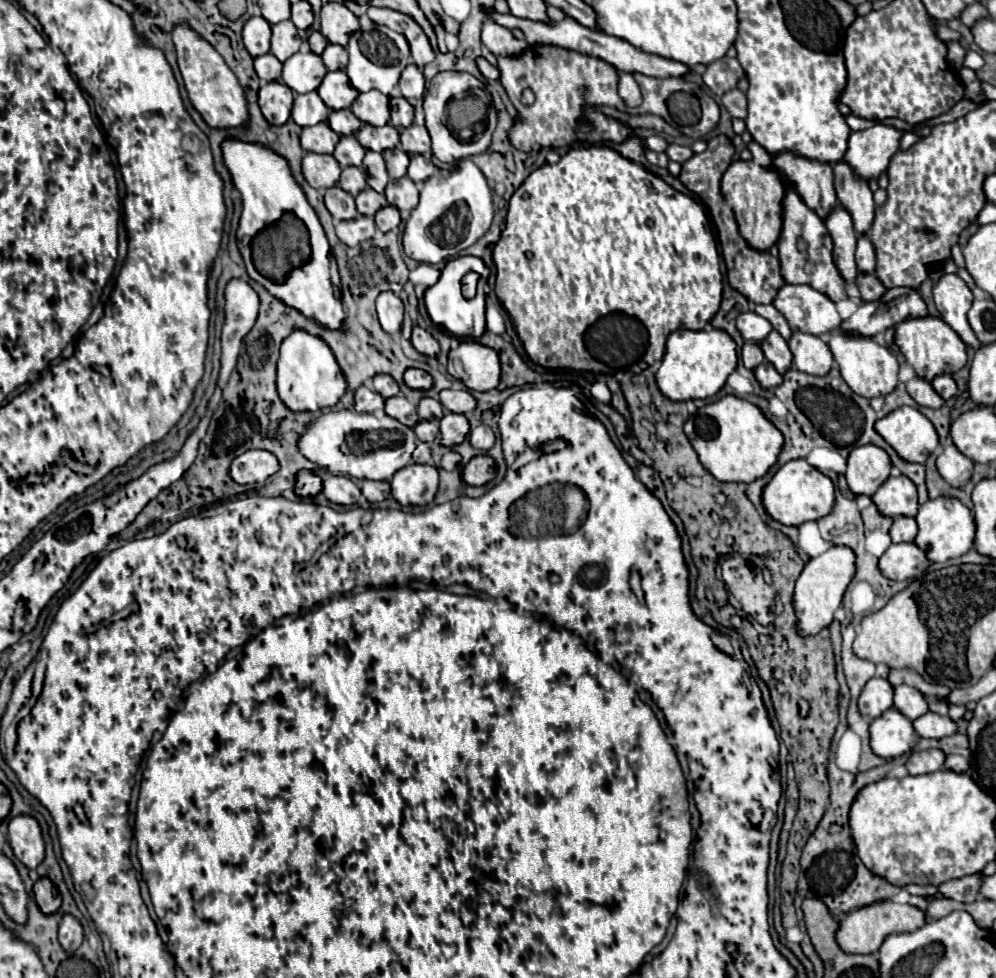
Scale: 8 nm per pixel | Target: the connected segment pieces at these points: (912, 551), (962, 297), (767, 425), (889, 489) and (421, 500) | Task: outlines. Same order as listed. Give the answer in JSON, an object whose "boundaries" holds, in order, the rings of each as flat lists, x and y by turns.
{"boundaries":[[[910,542,910,544,892,544,880,556,878,566,880,566,882,574,890,580,920,578,930,566,930,560,928,560,926,552,928,550,916,546,914,542]],[[942,274,940,280,934,284,932,294,944,322,948,322,966,344,978,348,980,342,972,334,972,328,966,320,968,306,972,306,972,292,966,282,958,274]],[[724,396,718,402,706,404,702,406,686,424,684,424,684,432,690,438,694,450,698,452,700,462,704,464,704,468,722,482,754,482,756,478,762,478,778,460,780,450,784,446,784,436,782,432,762,414,762,410,758,406,754,406,748,400,742,400,738,396]],[[906,476,888,478,878,492,872,496,878,510,886,516,916,516,918,512,918,492,916,484]],[[412,464,398,470,390,484,392,496,402,506,424,506,434,500,438,490,438,470,428,464]]]}

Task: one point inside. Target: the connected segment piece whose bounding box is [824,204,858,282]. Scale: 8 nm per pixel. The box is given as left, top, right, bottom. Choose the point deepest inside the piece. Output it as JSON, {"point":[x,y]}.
{"point":[839,223]}

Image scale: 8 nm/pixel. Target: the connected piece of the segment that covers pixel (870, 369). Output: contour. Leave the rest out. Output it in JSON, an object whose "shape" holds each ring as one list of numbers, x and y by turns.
{"shape":[[834,330,830,332,828,346,834,354,834,360,840,366,840,374,844,382,864,398,876,398,890,394,898,384,898,358,890,352,888,346,878,344,872,336,862,336,854,332]]}

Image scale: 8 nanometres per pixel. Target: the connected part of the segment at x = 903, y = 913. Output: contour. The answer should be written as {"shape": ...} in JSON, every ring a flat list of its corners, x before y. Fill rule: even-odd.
{"shape":[[876,902,864,908,858,908,854,912,848,912,846,918,840,922,840,928,836,932,836,942,840,948,848,954,874,954,882,946,884,938,898,932,912,932,918,930,928,922,926,912,910,906,910,904,894,904,894,902]]}

